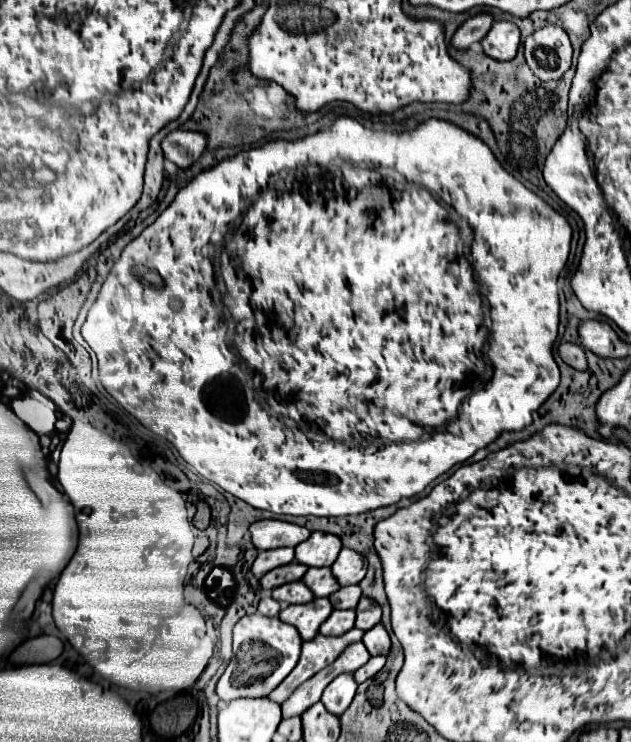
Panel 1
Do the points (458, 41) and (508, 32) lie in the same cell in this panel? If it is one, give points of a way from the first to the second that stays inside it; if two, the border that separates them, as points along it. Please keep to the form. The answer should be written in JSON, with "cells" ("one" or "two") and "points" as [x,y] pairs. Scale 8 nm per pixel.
{"cells":"two","points":[[480,44],[496,19]]}

